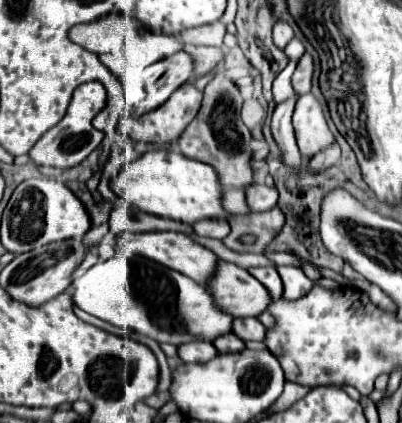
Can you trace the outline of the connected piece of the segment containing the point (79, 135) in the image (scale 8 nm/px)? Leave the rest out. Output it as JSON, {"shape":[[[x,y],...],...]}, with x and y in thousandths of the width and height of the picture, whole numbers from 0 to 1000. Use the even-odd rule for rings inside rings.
{"shape":[[[211,196],[197,201],[182,220],[177,248],[167,272],[152,281],[147,296],[137,296],[132,305],[122,305],[72,357],[72,371],[87,390],[122,390],[122,395],[147,395],[147,400],[172,400],[197,390],[231,352],[241,352],[251,343],[256,314],[241,310],[226,296],[226,281],[261,253],[261,210],[246,196]]]}

